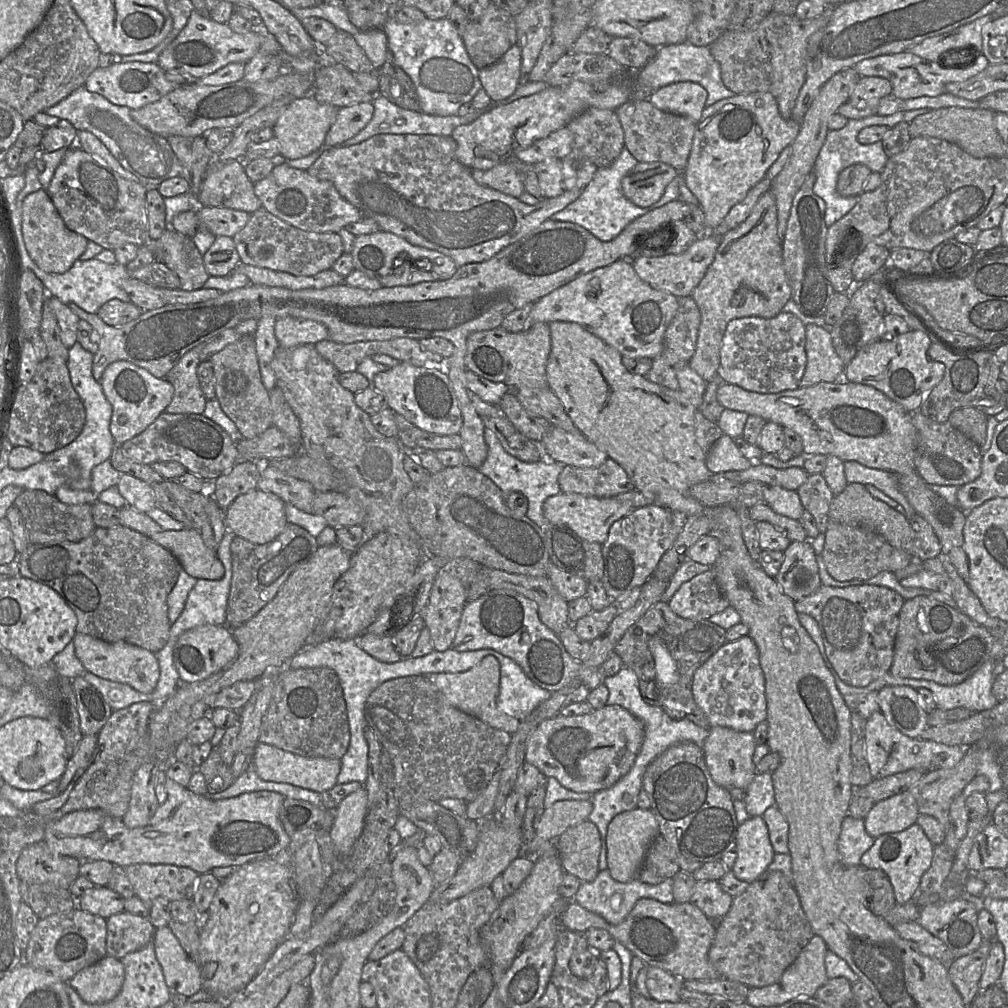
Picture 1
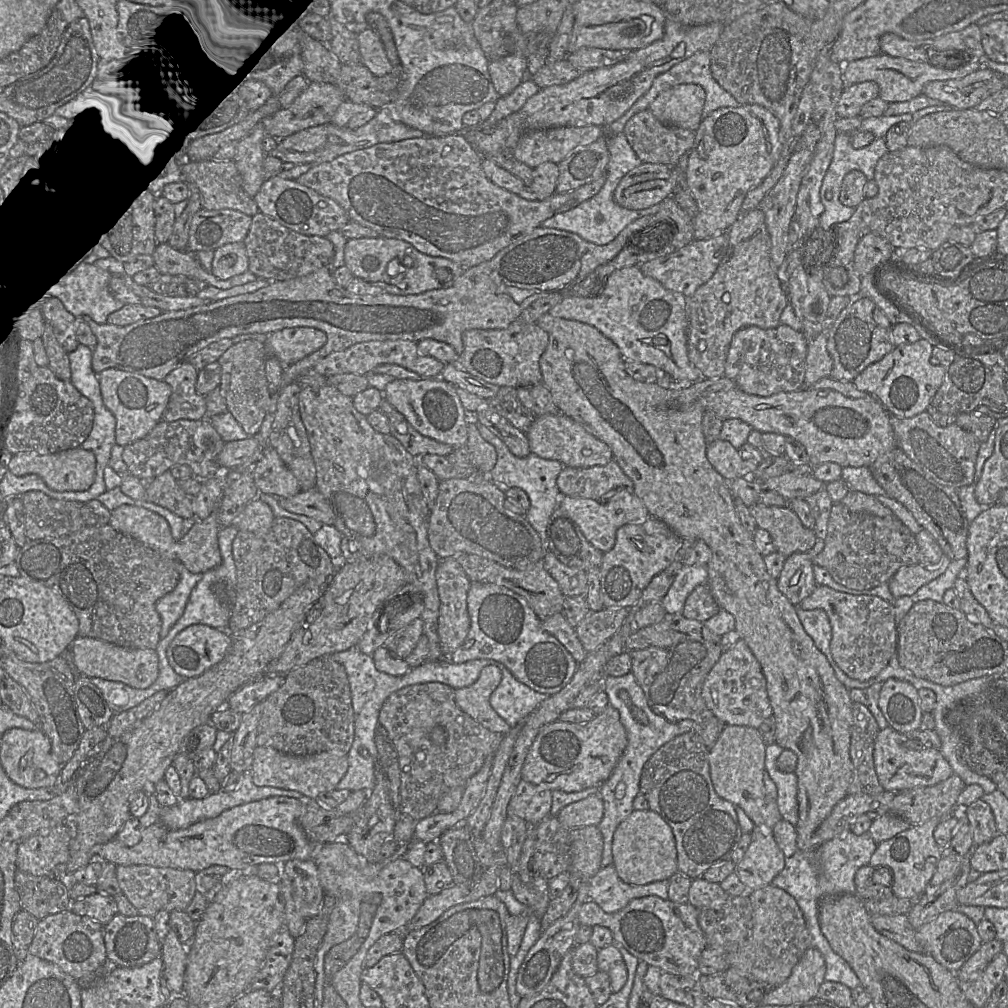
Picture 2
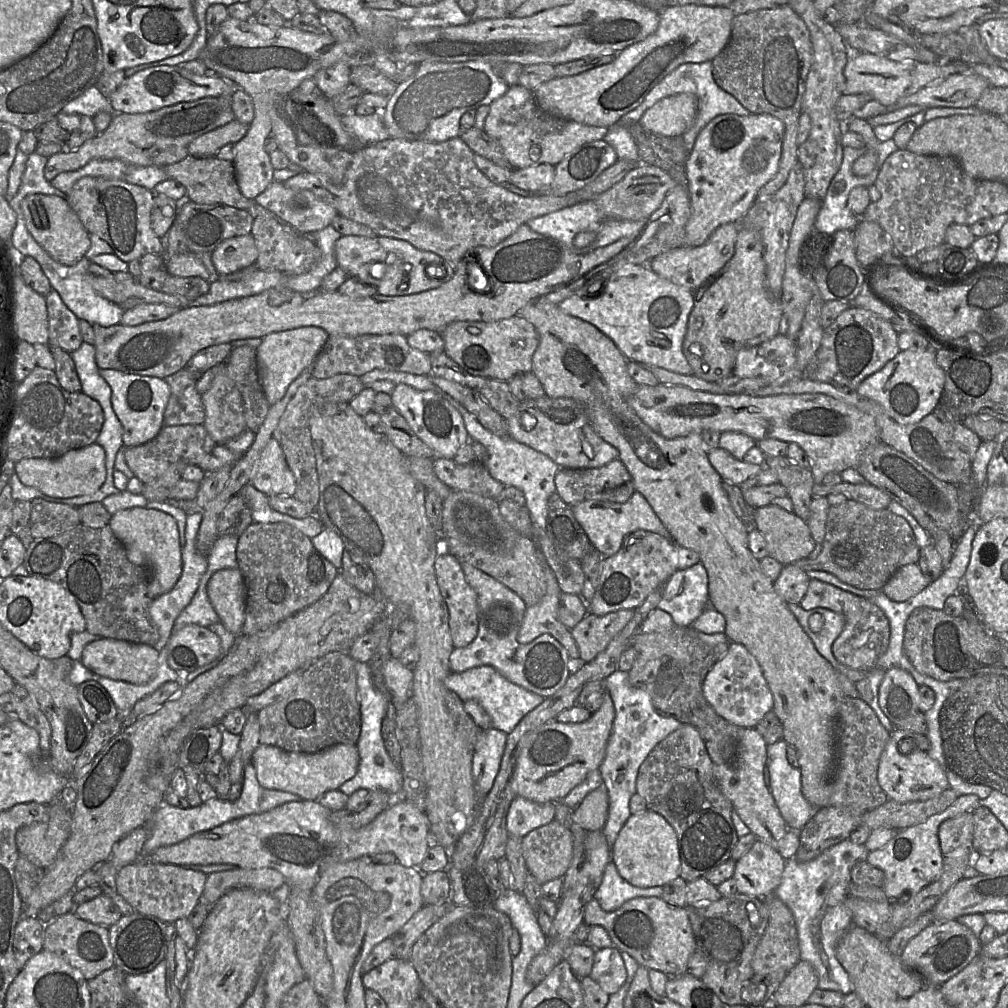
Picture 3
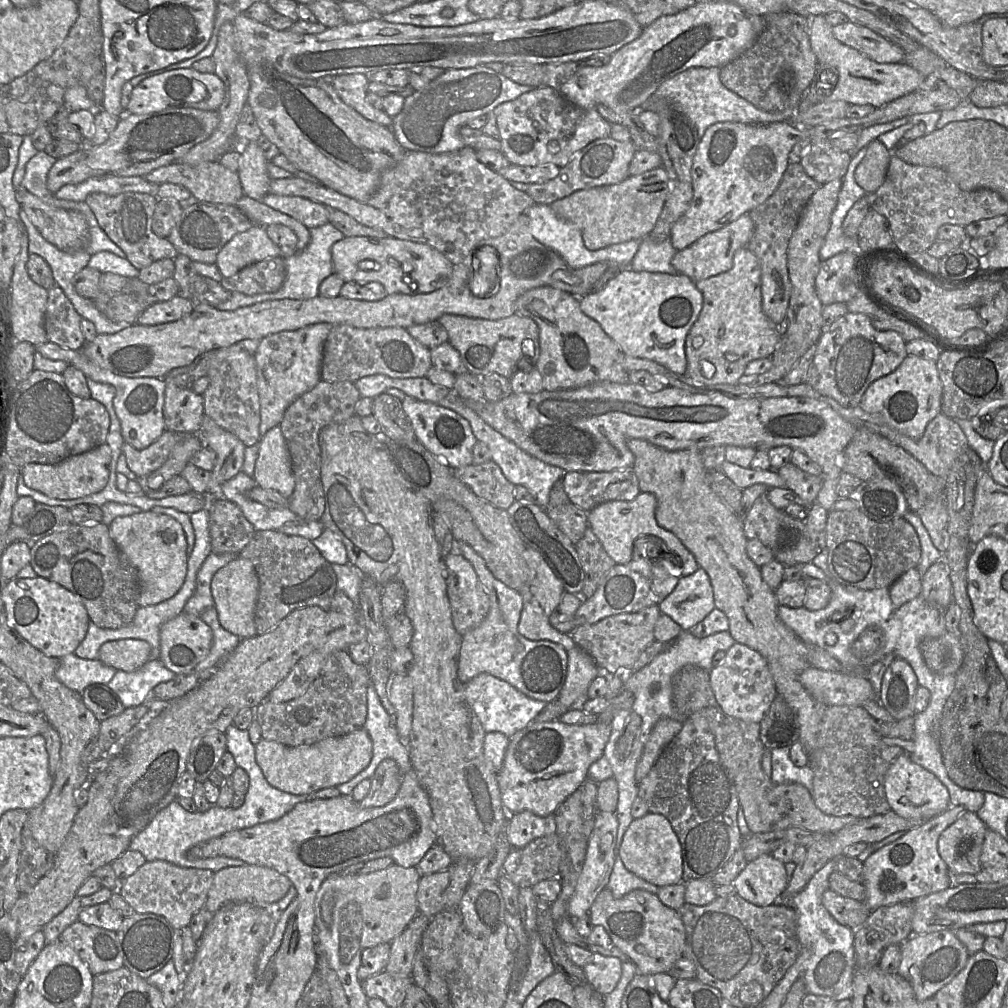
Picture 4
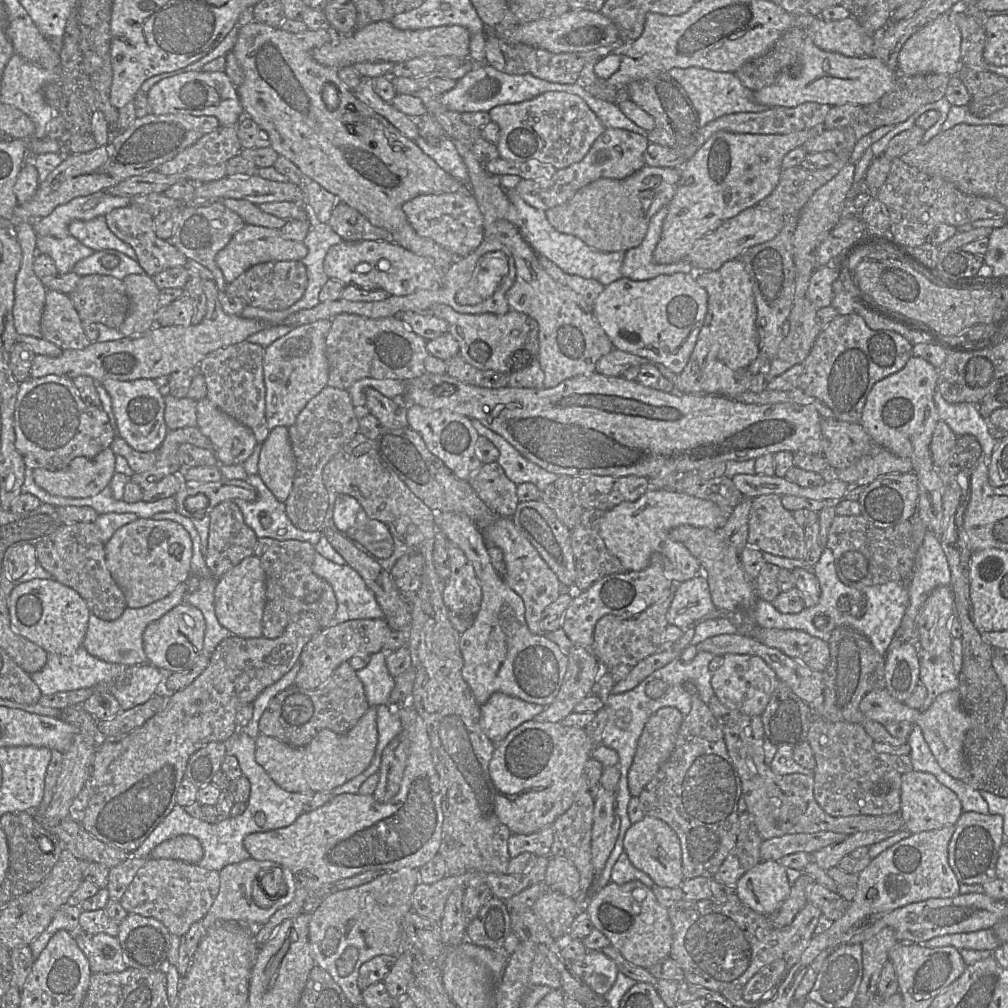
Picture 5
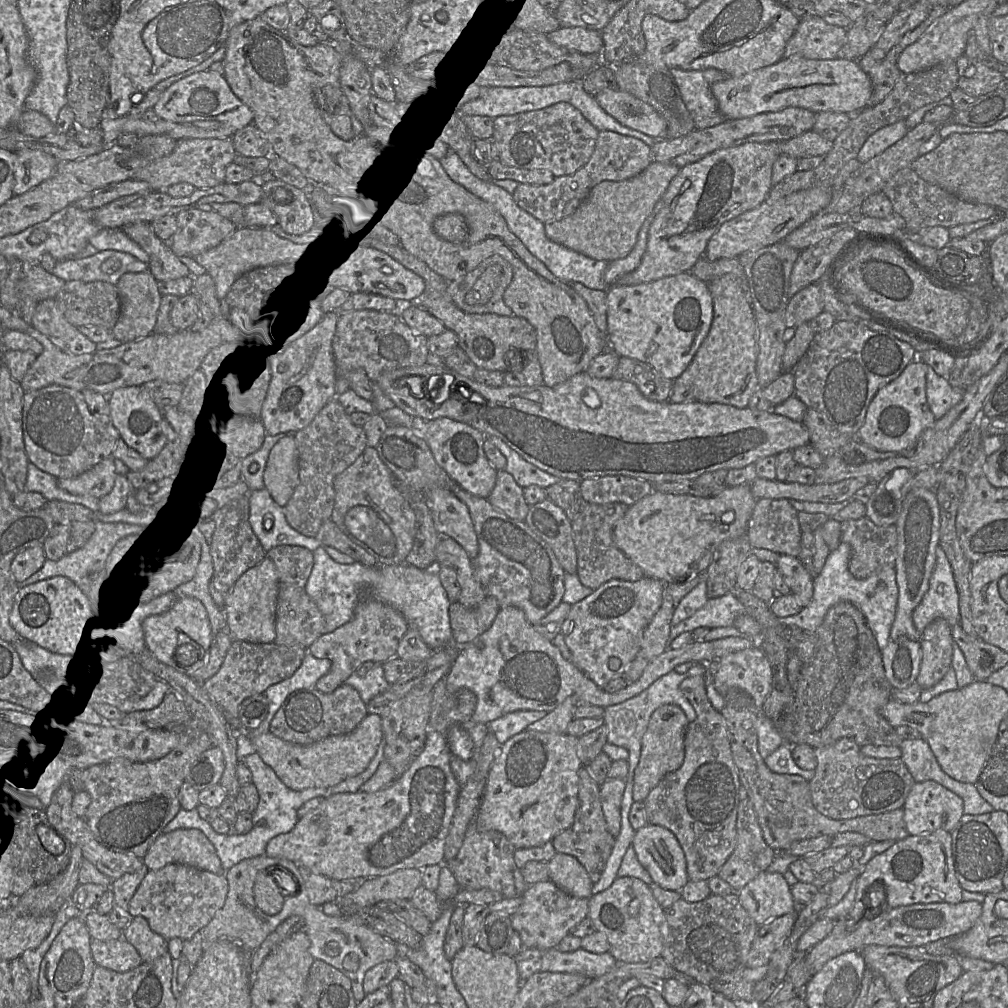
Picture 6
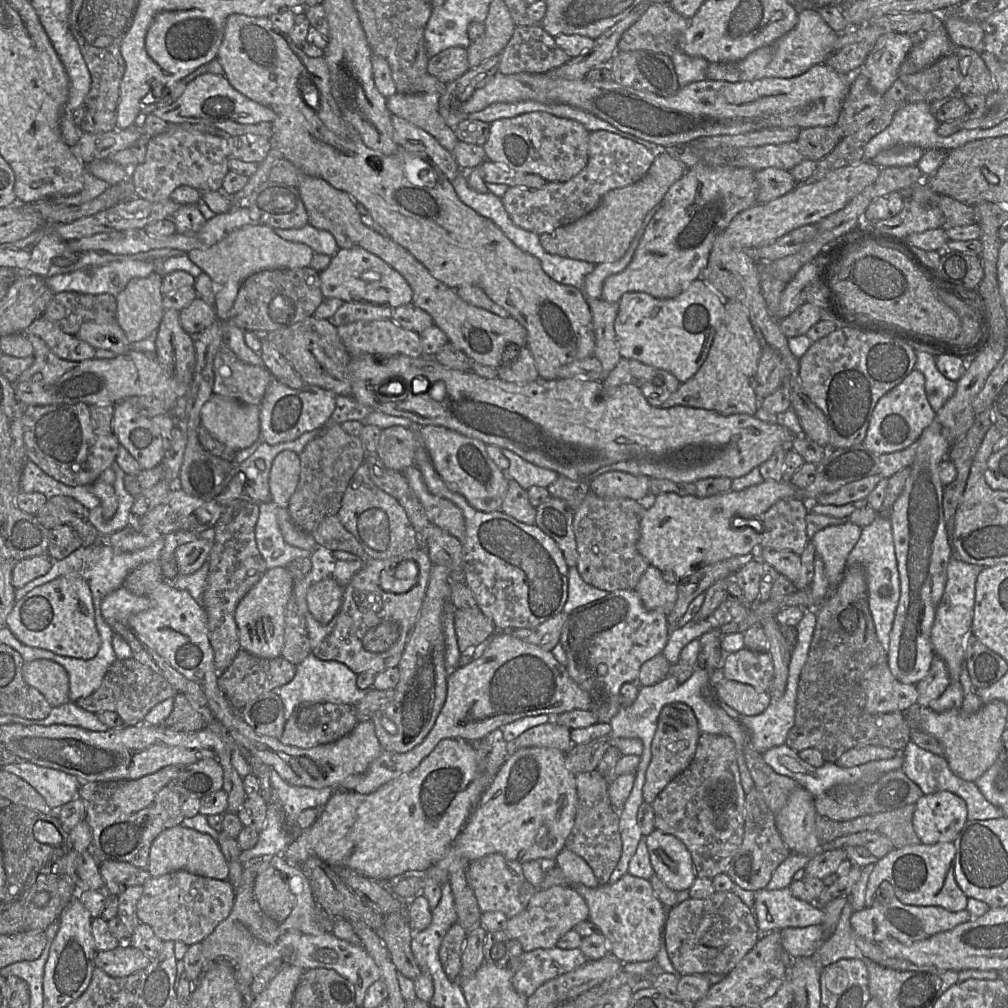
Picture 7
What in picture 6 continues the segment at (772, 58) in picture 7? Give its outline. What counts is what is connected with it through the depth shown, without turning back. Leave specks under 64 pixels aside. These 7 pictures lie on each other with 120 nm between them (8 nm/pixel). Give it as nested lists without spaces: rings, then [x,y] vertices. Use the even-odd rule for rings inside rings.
[[[811,16],[801,22],[788,41],[784,57],[799,55],[807,59],[839,58],[847,37],[847,29],[828,24],[823,17]]]

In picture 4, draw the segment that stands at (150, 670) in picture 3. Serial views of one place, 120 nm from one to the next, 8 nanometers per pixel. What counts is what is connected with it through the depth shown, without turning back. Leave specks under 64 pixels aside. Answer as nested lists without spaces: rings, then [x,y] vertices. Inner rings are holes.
[[[122,639],[104,643],[98,660],[117,671],[133,672],[150,659],[149,643],[139,639]]]

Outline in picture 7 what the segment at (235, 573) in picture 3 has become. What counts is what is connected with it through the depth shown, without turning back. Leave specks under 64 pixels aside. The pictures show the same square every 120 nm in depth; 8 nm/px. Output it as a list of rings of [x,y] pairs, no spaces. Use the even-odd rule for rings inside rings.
[[[268,568],[240,600],[235,610],[235,622],[242,650],[260,658],[281,656],[284,644],[285,612],[287,603],[292,598],[293,584],[294,580],[286,568]]]

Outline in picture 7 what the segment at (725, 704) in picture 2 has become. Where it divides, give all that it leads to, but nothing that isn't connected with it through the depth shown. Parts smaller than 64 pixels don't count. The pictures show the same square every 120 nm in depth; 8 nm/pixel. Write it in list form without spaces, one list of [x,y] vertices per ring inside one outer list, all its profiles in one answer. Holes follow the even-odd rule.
[[[744,647],[736,652],[726,654],[722,669],[724,678],[748,684],[758,692],[768,692],[772,684],[774,669],[767,651],[757,652]]]

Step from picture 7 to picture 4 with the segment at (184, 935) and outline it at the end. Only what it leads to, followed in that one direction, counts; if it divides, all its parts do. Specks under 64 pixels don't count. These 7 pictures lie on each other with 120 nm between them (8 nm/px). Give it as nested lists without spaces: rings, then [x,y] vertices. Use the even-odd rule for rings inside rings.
[[[146,861],[118,888],[119,895],[136,913],[152,913],[164,917],[175,930],[189,925],[192,916],[204,908],[214,872],[186,868],[167,861]]]

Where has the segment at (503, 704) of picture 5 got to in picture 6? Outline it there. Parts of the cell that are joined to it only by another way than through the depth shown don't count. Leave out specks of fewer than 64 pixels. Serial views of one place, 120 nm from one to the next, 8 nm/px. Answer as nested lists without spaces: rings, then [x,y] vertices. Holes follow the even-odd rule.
[[[520,710],[507,713],[487,724],[488,731],[491,731],[498,742],[502,745],[511,737],[525,731],[526,728],[544,718],[545,711]]]

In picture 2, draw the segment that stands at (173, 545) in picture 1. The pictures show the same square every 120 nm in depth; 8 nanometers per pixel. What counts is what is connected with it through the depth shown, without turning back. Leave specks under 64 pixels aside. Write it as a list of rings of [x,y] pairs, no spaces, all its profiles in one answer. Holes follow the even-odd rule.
[[[217,506],[209,517],[197,521],[180,540],[176,541],[176,559],[194,574],[204,574],[218,567],[222,562],[218,545],[221,528]]]

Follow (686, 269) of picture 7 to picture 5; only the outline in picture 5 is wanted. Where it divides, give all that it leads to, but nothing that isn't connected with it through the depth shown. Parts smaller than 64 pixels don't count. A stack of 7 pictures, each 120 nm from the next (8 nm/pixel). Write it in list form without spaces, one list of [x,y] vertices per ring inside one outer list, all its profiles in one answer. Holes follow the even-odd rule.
[[[821,124],[784,135],[740,134],[727,131],[714,133],[680,169],[676,192],[667,205],[668,213],[662,225],[660,240],[653,252],[654,262],[672,264],[687,260],[690,250],[698,239],[716,230],[726,220],[764,200],[778,185],[784,156],[790,151],[802,147],[806,141],[817,136],[823,130],[825,127]]]

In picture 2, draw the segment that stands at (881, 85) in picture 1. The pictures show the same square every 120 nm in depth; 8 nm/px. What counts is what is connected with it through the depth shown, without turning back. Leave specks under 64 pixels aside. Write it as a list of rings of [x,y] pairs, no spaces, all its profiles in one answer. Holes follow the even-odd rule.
[[[873,81],[846,85],[836,107],[839,118],[859,116],[862,106],[879,97],[879,86]]]

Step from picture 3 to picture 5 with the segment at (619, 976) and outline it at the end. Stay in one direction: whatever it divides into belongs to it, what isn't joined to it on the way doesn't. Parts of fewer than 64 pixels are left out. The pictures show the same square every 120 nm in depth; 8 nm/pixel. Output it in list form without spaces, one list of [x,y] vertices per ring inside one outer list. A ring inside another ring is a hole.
[[[587,951],[582,959],[571,963],[575,974],[600,995],[611,990],[620,972],[616,963],[600,951]]]

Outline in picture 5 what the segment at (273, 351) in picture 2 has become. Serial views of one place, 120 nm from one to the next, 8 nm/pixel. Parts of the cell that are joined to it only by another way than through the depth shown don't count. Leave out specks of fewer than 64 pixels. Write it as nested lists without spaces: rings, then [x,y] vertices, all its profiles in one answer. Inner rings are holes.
[[[330,320],[293,327],[264,349],[265,416],[269,430],[277,426],[292,426],[306,404],[328,386],[329,365],[325,341],[330,327]]]

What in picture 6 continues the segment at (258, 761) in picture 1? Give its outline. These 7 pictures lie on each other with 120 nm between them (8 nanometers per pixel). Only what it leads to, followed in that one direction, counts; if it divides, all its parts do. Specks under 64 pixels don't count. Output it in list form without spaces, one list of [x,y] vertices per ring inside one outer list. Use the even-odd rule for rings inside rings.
[[[367,714],[350,733],[329,736],[311,745],[284,741],[272,733],[250,736],[256,752],[277,777],[293,791],[331,788],[363,772],[377,752],[383,738],[381,715]]]

